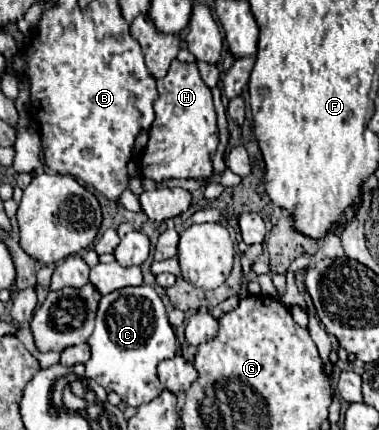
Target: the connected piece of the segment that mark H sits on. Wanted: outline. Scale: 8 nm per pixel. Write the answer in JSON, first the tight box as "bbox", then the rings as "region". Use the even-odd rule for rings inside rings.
{"bbox":[141,60,219,184],"region":[[[173,60],[169,74],[157,80],[159,96],[153,102],[155,120],[147,148],[141,156],[141,174],[155,182],[173,178],[195,178],[205,184],[213,176],[213,156],[219,146],[217,114],[211,100],[209,86],[201,80],[195,64],[183,64]]]}

